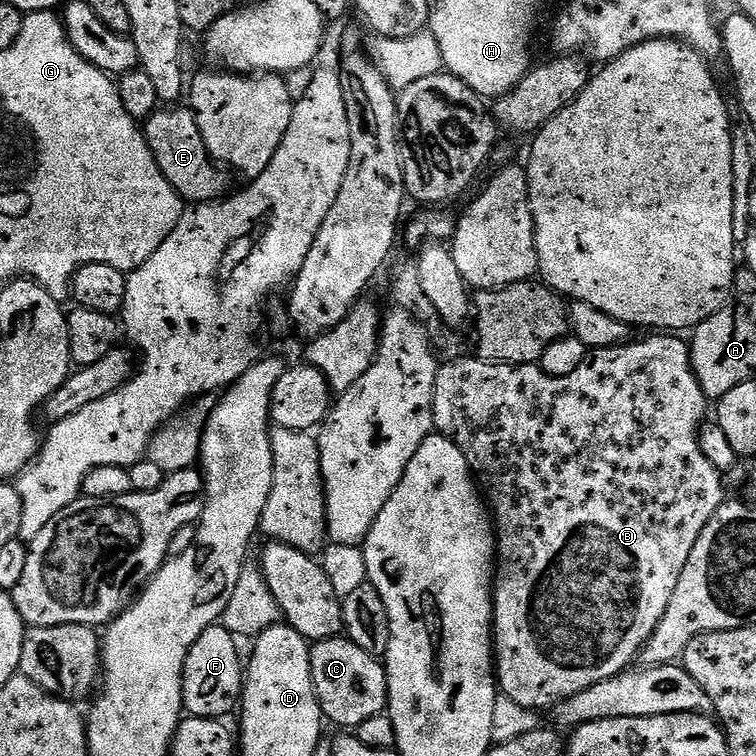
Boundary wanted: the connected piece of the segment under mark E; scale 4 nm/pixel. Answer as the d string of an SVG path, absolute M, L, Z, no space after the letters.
M168 106L163 109L165 112L153 112L143 121L142 131L154 154L154 162L158 162L158 170L162 170L166 182L170 182L172 189L180 195L181 201L189 205L210 204L229 195L229 173L217 164L206 150L206 142L198 130L198 118L191 107L180 107Z

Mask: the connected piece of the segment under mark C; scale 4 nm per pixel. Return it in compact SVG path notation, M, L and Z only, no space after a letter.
M343 635L332 636L328 640L318 640L311 645L310 668L314 678L314 690L320 703L320 710L329 725L337 724L340 730L354 730L366 718L381 715L388 707L388 676L384 673L383 663L377 657L366 654L362 646L358 646Z

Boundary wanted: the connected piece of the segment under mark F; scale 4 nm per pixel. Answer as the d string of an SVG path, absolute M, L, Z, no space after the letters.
M213 626L194 642L184 667L184 707L187 715L227 717L227 712L235 713L244 690L245 665L236 649L237 637L223 626Z

